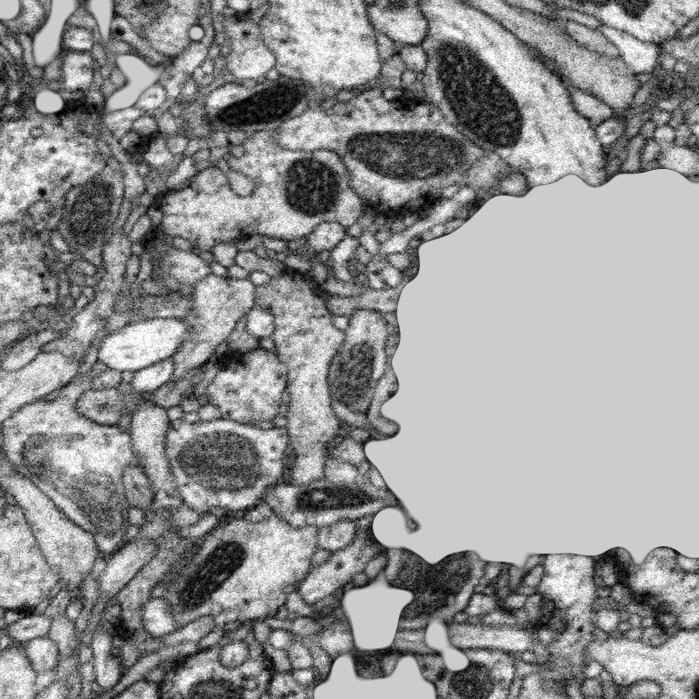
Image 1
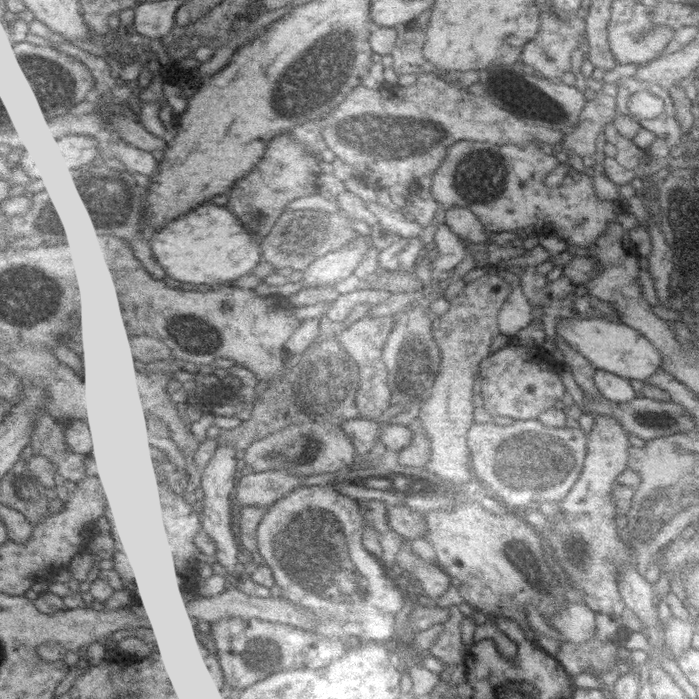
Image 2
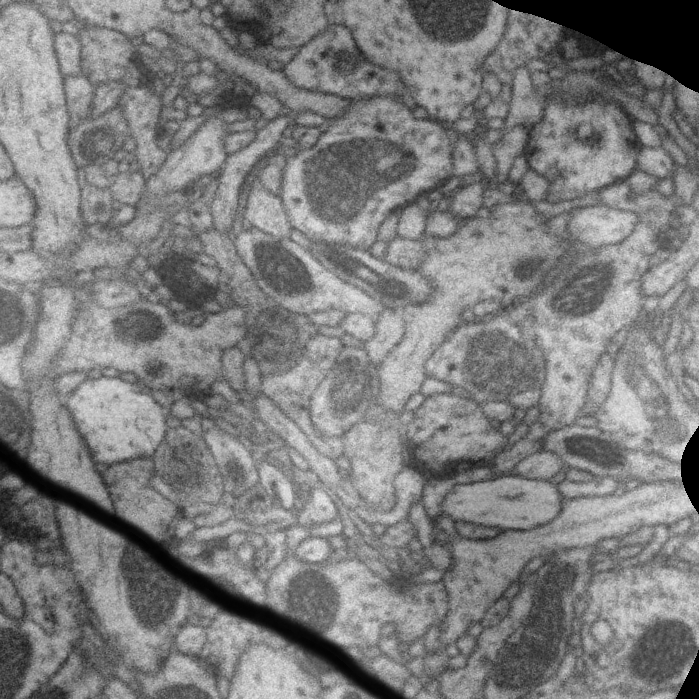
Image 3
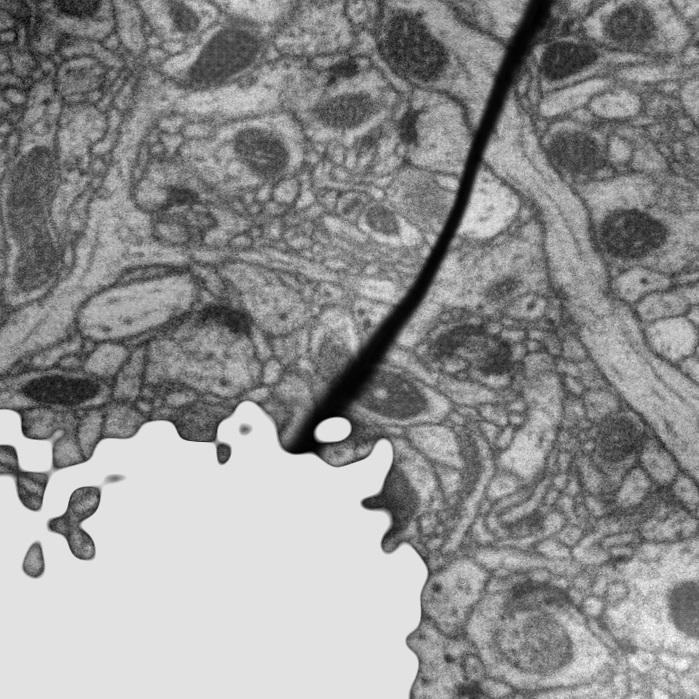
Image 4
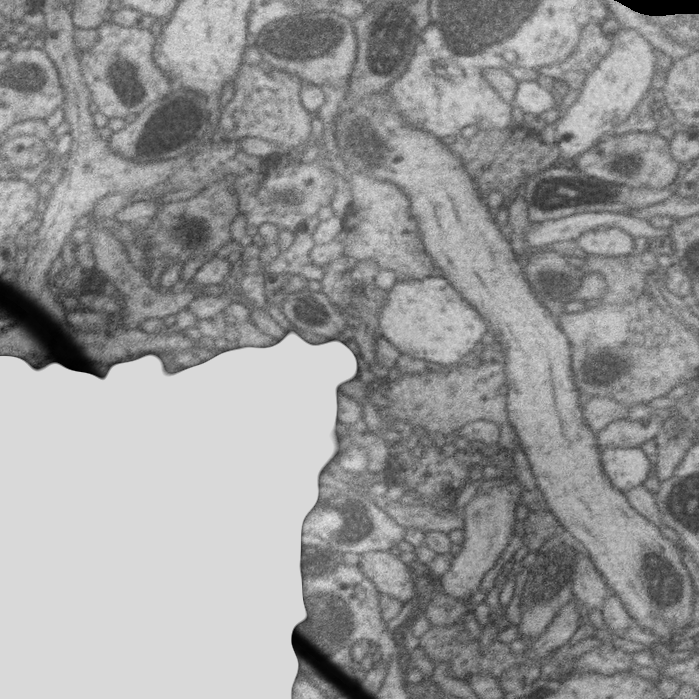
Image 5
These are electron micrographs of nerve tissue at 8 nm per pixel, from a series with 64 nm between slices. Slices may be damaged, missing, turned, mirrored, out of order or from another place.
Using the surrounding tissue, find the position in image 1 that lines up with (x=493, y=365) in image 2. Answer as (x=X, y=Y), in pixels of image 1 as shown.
(x=273, y=371)

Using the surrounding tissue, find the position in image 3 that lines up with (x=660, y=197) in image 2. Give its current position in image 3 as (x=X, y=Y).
(x=489, y=663)

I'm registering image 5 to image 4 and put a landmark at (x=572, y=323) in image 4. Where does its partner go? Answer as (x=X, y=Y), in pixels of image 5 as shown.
(x=529, y=451)

